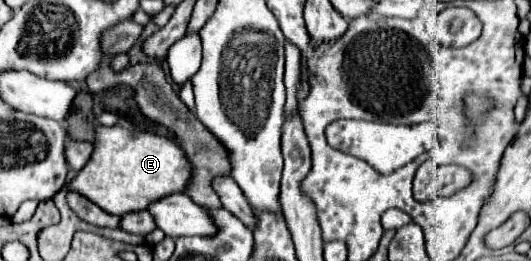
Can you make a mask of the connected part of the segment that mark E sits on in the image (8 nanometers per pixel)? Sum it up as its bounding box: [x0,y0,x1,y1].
[66,123,190,217]

